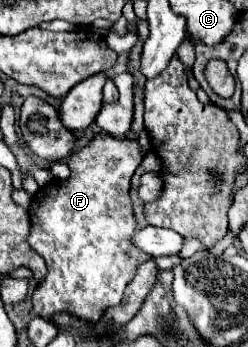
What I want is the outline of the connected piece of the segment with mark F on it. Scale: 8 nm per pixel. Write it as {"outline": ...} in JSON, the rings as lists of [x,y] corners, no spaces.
{"outline":[[[99,133],[90,139],[88,145],[72,151],[66,157],[66,165],[70,167],[68,179],[56,179],[38,189],[30,203],[30,237],[28,245],[40,253],[46,261],[48,275],[42,285],[32,293],[34,311],[48,319],[52,313],[68,311],[86,321],[98,321],[106,309],[120,305],[124,297],[126,285],[136,275],[140,263],[150,257],[132,245],[132,233],[140,227],[134,217],[134,205],[130,199],[130,181],[136,167],[142,163],[142,153],[138,149],[136,139],[119,140],[107,133]]]}

